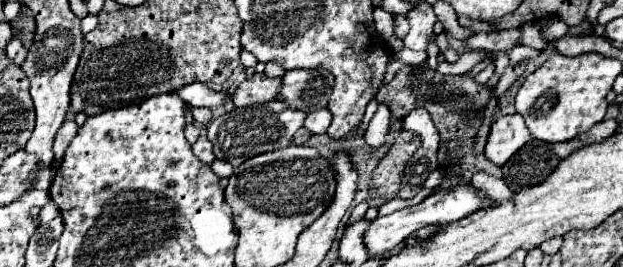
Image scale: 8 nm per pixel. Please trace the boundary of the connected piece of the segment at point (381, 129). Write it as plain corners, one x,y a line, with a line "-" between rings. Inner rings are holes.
387,103
379,104
377,113
369,121
369,127
367,127
367,133
365,133
367,143
371,147
379,147
385,141
385,133
389,129
389,115
391,115
391,111
389,111

